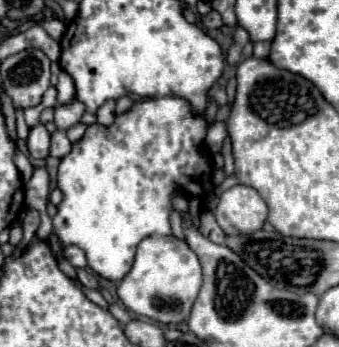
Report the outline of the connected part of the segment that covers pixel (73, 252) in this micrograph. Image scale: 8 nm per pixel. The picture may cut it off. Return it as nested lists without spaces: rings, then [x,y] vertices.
[[[64,246],[64,258],[76,268],[86,268],[86,254],[78,246]]]

